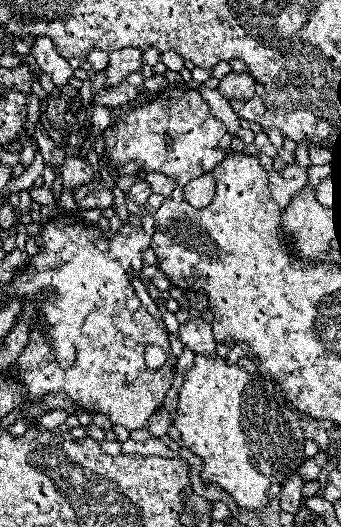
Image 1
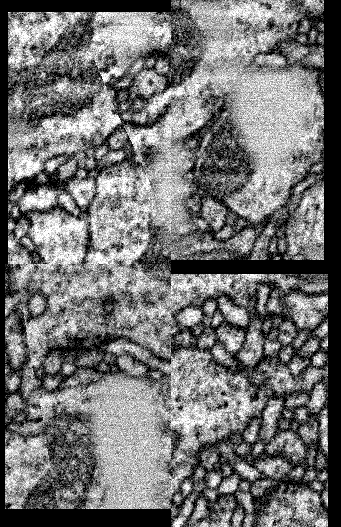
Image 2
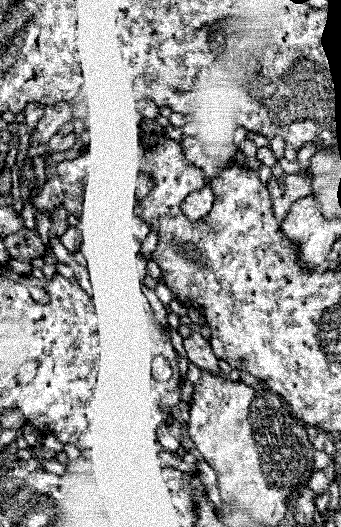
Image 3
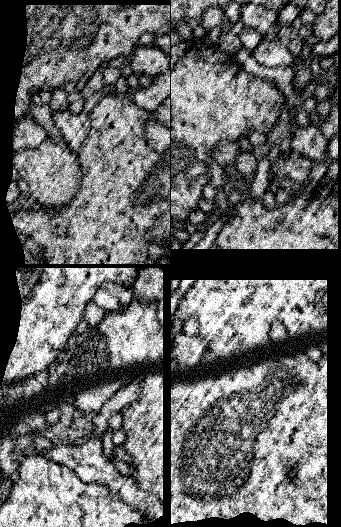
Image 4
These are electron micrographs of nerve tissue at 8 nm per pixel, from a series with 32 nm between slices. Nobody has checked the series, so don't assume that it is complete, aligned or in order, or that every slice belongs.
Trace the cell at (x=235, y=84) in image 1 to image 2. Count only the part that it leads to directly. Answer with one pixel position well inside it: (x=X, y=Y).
(x=145, y=84)

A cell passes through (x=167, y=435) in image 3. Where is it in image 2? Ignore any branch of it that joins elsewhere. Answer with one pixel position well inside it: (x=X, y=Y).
(x=14, y=401)

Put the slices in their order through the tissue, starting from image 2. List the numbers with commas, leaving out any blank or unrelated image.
2, 4, 1, 3

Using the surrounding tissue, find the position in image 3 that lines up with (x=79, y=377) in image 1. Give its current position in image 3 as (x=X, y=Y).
(x=34, y=397)

